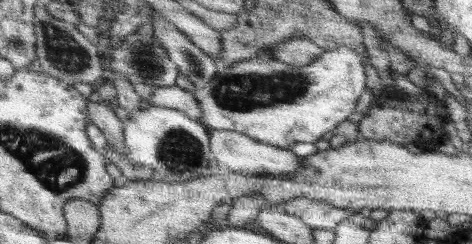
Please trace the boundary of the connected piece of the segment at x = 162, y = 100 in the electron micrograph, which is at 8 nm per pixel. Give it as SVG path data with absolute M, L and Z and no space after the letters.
M176 85L158 87L154 91L154 95L144 101L144 106L148 105L176 108L178 111L186 112L190 118L195 120L200 120L202 117L202 108L200 108L198 100L194 98L194 94Z

